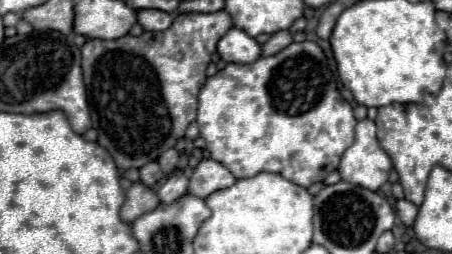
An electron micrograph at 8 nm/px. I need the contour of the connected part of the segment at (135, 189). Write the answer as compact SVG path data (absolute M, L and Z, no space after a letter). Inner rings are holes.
M133 183L131 189L127 191L127 199L121 207L121 219L125 223L133 223L137 217L153 211L157 205L159 205L157 195L149 187L145 187L143 183Z

